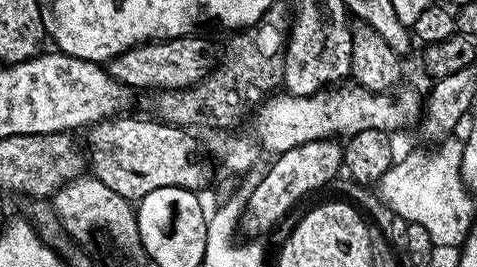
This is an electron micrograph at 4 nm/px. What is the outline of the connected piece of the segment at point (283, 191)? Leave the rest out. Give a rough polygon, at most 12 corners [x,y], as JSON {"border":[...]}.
{"border":[[334,139],[278,153],[253,190],[244,237],[277,225],[342,171]]}

